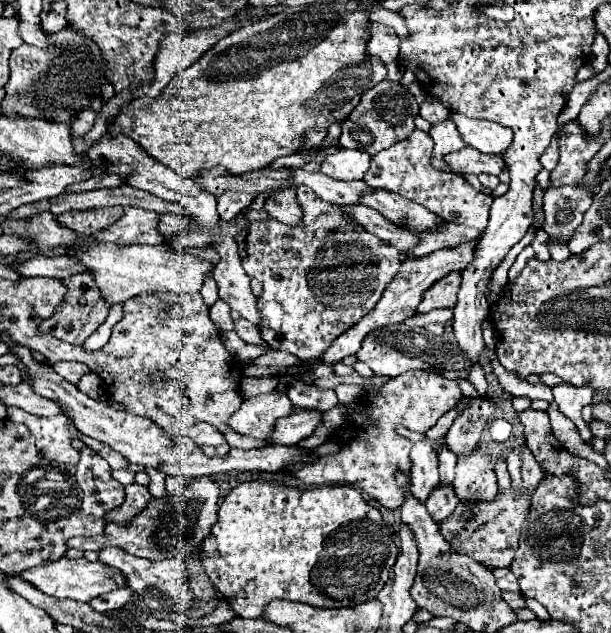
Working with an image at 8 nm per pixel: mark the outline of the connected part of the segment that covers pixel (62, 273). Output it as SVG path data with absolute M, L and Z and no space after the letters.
M36 255L30 261L24 261L16 267L16 271L24 277L58 277L58 279L66 279L70 275L76 273L88 273L90 269L80 263L78 259L70 259L70 257L44 257L44 255Z

